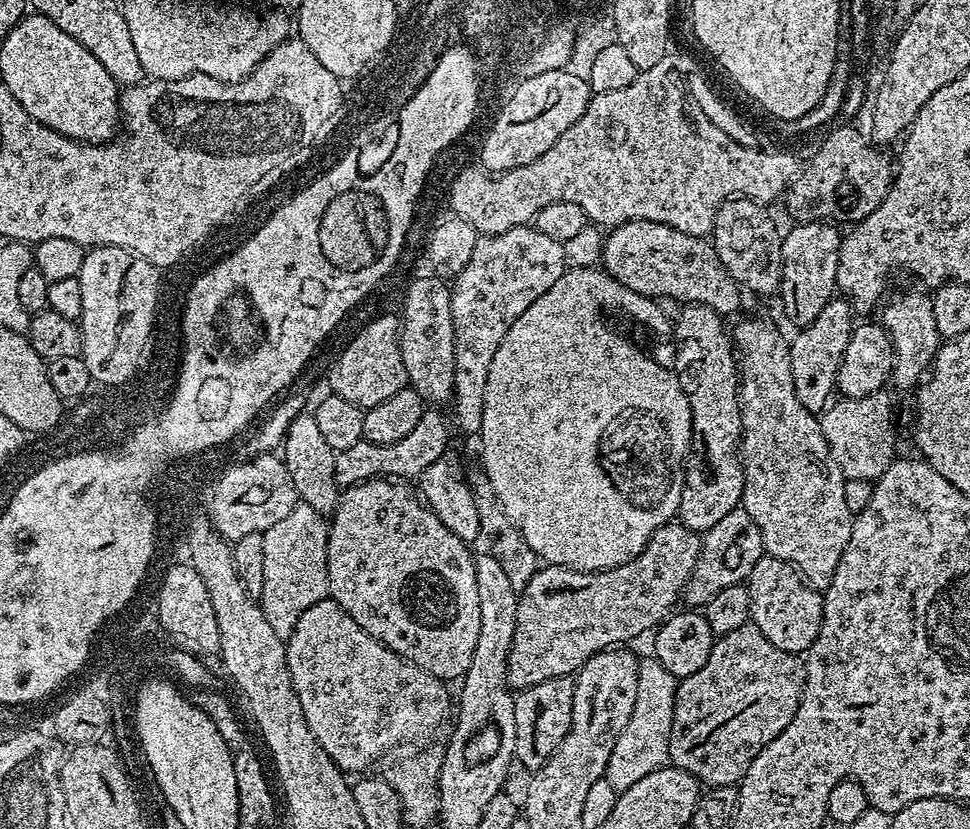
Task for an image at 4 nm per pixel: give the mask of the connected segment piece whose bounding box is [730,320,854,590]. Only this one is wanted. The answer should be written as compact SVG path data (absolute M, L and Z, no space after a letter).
M740 320L736 324L736 329L731 329L730 335L736 353L736 370L740 377L740 465L744 475L744 499L742 507L750 518L754 518L754 526L762 534L764 551L767 555L785 560L787 564L792 564L796 571L817 590L823 590L828 587L830 578L834 570L838 570L838 558L842 558L842 550L846 550L846 542L850 542L850 530L854 514L846 506L846 501L842 494L844 485L844 475L842 470L838 470L838 462L830 454L830 446L822 434L817 413L808 412L802 402L794 394L794 374L790 374L790 354L788 353L789 341L780 337L780 332L768 320Z

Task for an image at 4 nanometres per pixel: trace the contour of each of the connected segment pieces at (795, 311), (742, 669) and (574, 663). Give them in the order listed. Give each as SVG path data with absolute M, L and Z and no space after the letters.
M828 222L814 224L797 223L796 228L783 233L782 246L782 282L778 301L784 312L796 323L803 326L814 322L826 306L837 295L836 275L838 274L838 254L840 253L841 233L832 229Z
M749 622L738 626L738 630L730 630L730 634L719 637L713 643L712 649L710 650L710 658L706 658L706 666L702 666L702 670L694 670L694 674L683 677L676 685L674 722L670 726L669 761L675 767L689 772L694 779L700 781L701 785L707 786L708 788L721 788L727 784L733 786L739 785L740 779L743 778L750 766L750 762L754 762L754 758L758 758L760 751L770 742L774 742L774 738L778 738L778 734L782 734L782 730L786 730L786 726L790 726L790 722L800 705L803 689L804 660L797 653L778 650L778 646L774 646L774 642L770 642L770 638L766 638L766 634L762 634L762 630L758 630L758 626L754 623Z
M669 522L663 524L658 530L654 530L654 534L646 542L644 549L642 549L633 560L626 562L622 566L614 566L613 568L602 570L601 572L583 572L582 570L574 570L573 568L558 566L557 564L548 564L547 566L537 568L534 578L530 578L530 582L526 582L526 586L519 589L518 592L520 597L520 601L518 602L518 618L514 626L514 640L512 642L512 649L510 650L510 658L508 659L508 687L513 690L523 690L530 686L538 686L538 682L546 682L550 678L572 676L579 672L580 667L584 665L594 653L601 652L603 648L624 646L632 642L628 640L634 639L635 636L642 635L643 632L649 631L648 633L651 633L653 629L663 624L677 607L686 582L696 565L701 543L701 537L697 535L697 533L691 532L685 524Z

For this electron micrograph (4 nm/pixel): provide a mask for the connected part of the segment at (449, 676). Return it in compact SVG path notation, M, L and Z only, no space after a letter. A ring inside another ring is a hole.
M377 478L368 480L365 484L355 484L353 488L345 488L339 493L336 511L331 513L328 524L328 595L335 604L342 606L342 610L346 610L346 614L350 614L350 618L354 618L354 622L358 622L358 626L362 626L362 630L366 630L366 634L370 634L375 640L394 650L394 654L398 654L403 660L410 661L414 666L434 674L442 681L459 681L470 666L474 645L478 643L480 619L478 586L474 579L474 552L468 549L471 547L462 538L458 538L458 534L450 534L450 530L442 526L440 519L428 509L423 499L413 489L412 493L408 488L411 487L404 482Z

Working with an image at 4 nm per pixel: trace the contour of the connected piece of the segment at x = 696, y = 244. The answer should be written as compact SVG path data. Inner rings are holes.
M635 220L611 229L603 241L602 268L618 282L622 282L622 286L643 296L659 298L661 301L681 300L679 303L684 306L701 304L714 309L724 318L736 313L742 306L743 291L733 276L722 266L716 248L705 237L682 234L682 230L674 230L665 224Z

